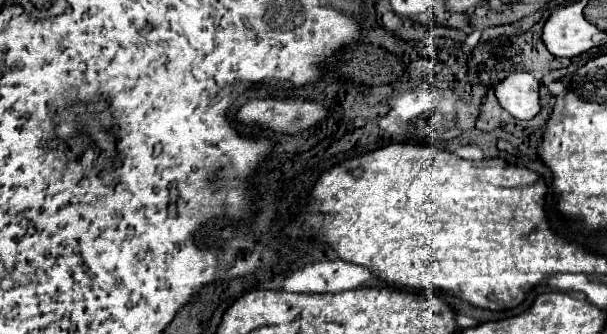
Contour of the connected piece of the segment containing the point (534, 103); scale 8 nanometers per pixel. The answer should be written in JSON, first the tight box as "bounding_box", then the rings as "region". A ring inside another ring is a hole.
{"bounding_box":[494,71,542,121],"region":[[[514,71],[494,91],[500,105],[516,119],[530,121],[542,111],[540,81],[532,73]]]}

